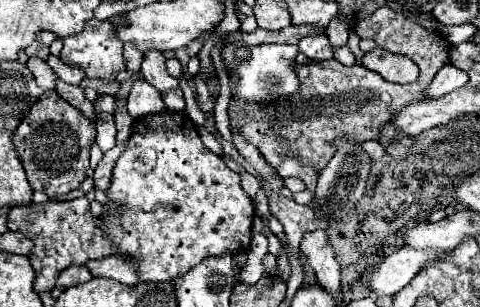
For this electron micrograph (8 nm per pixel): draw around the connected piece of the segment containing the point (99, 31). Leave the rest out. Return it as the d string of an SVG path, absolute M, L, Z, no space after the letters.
M91 18L85 22L83 32L63 38L59 58L65 64L77 64L89 78L113 80L117 72L125 70L123 44L111 40L111 22Z

